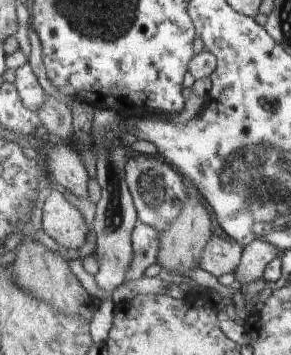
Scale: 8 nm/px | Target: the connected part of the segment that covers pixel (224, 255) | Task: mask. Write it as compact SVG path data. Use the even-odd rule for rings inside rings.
M213 237L201 259L201 268L215 277L234 274L241 265L243 244L223 237Z

